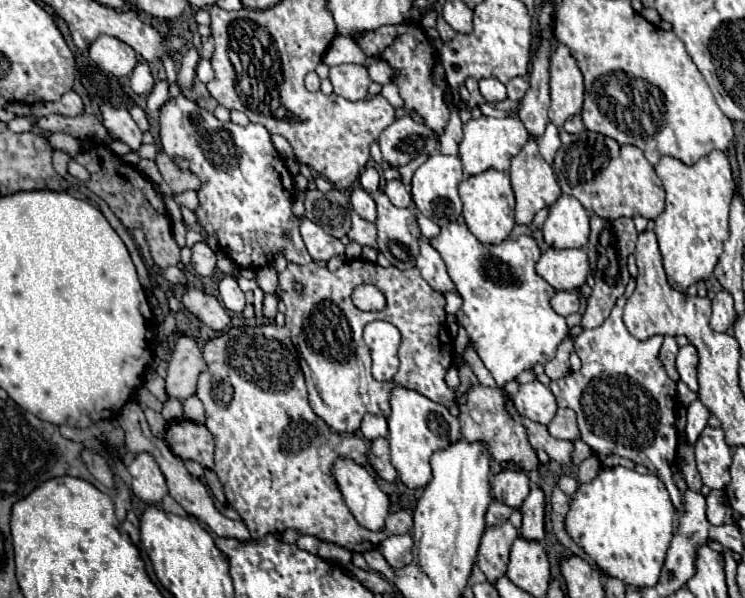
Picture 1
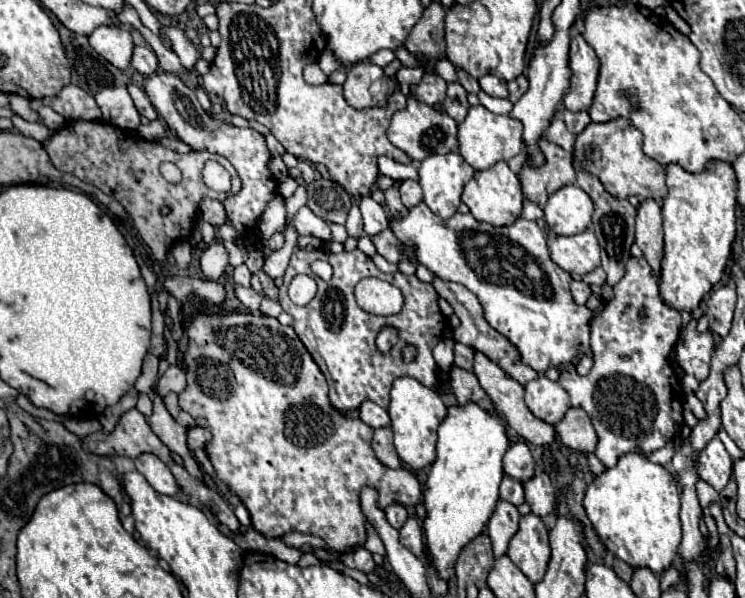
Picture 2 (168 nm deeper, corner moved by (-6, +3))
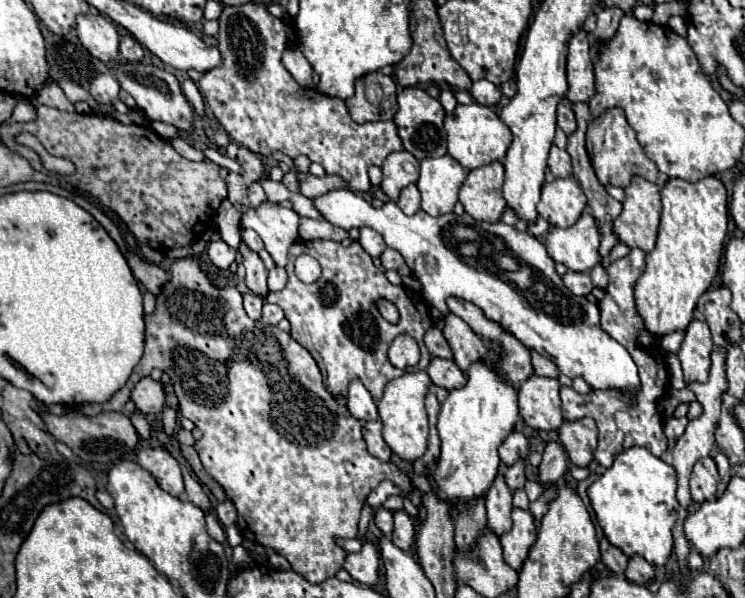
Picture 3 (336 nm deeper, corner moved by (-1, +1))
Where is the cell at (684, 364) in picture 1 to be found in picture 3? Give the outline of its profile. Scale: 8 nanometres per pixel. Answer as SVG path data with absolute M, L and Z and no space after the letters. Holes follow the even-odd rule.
M692 321L686 329L684 341L678 349L678 359L684 371L686 383L706 381L710 369L710 351L714 343L710 339L710 329L704 321Z

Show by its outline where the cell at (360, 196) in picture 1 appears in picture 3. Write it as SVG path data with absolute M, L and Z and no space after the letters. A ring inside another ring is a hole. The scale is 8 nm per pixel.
M362 227L362 229L360 229L360 239L358 239L358 243L360 243L360 245L366 249L366 253L372 255L372 257L380 257L380 253L386 249L386 243L384 243L382 235L380 235L378 231L370 229L370 227Z

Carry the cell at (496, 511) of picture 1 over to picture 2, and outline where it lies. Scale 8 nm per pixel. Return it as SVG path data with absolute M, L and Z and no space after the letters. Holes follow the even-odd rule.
M503 477L501 481L501 499L513 503L513 505L521 505L525 501L525 495L523 495L523 483L521 481L515 481L513 477Z

